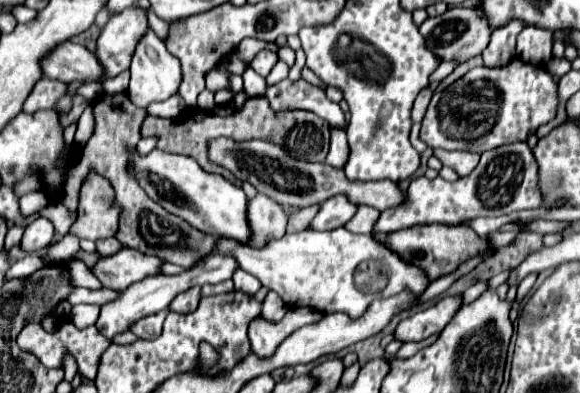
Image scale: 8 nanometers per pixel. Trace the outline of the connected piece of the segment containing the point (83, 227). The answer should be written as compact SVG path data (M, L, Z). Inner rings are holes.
M89 169L79 191L79 213L69 235L89 241L115 237L119 231L119 217L121 207L115 203L111 183L95 169Z

